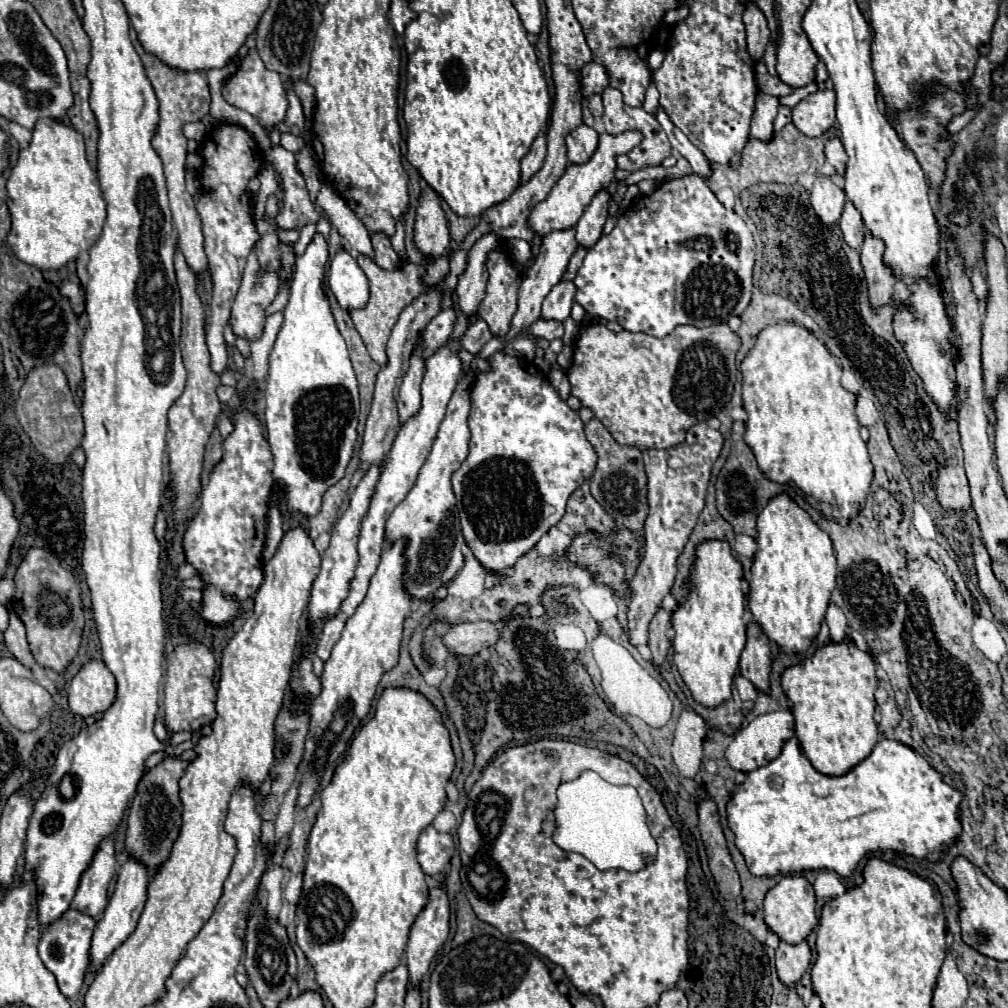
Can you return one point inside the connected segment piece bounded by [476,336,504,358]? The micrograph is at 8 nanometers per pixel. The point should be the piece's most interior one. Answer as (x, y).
(496, 343)

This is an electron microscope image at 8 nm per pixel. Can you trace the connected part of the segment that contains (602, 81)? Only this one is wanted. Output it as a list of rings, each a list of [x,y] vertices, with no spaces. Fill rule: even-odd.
[[[588,62],[580,70],[580,74],[582,74],[582,96],[584,98],[600,94],[608,86],[606,70],[600,64],[596,64],[596,62]]]

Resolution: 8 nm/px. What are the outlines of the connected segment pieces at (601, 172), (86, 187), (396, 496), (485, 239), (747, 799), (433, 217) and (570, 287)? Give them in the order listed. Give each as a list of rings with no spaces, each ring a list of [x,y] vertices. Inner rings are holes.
[[[628,130],[622,132],[620,136],[612,136],[608,132],[600,134],[600,144],[594,152],[594,156],[584,162],[584,164],[568,164],[568,168],[564,170],[564,176],[554,184],[552,192],[532,208],[530,216],[528,216],[528,224],[530,228],[544,236],[552,230],[566,230],[566,228],[574,228],[580,220],[580,216],[584,214],[584,208],[592,202],[592,196],[596,196],[596,192],[608,188],[614,180],[614,172],[616,172],[616,156],[620,156],[620,152],[630,152],[636,144],[640,144],[640,140],[644,140],[642,132],[638,130]]]
[[[54,118],[36,120],[32,140],[20,150],[6,190],[12,218],[8,244],[22,262],[40,270],[60,270],[68,260],[88,250],[104,228],[102,188],[86,158],[84,138],[70,124]]]
[[[454,340],[452,344],[448,342],[446,346],[442,346],[428,362],[426,362],[426,374],[424,374],[424,380],[422,380],[422,408],[420,412],[410,418],[398,432],[398,436],[394,438],[394,444],[392,444],[392,452],[390,456],[386,458],[384,462],[384,472],[380,474],[380,484],[376,484],[376,492],[372,496],[372,504],[368,508],[368,516],[364,518],[364,524],[360,528],[360,536],[358,536],[358,566],[356,566],[356,576],[352,578],[352,592],[348,592],[348,600],[344,600],[344,604],[340,606],[340,616],[334,616],[332,620],[328,620],[328,624],[324,624],[322,632],[320,632],[320,640],[318,640],[318,646],[316,646],[316,656],[330,656],[330,650],[332,646],[338,642],[340,638],[340,632],[346,624],[346,620],[352,616],[352,612],[360,606],[360,602],[364,600],[366,596],[366,590],[368,590],[368,584],[370,584],[370,578],[374,576],[376,572],[376,566],[380,562],[380,552],[382,552],[382,536],[384,536],[384,524],[388,520],[388,516],[392,514],[392,510],[404,500],[404,496],[410,492],[410,488],[414,486],[416,482],[416,476],[418,476],[418,470],[422,468],[428,452],[430,452],[430,446],[436,438],[436,432],[438,432],[438,426],[444,418],[444,412],[446,412],[446,404],[460,380],[460,374],[462,374],[462,362],[460,358],[456,356],[456,350],[460,348],[458,340]]]
[[[484,234],[474,248],[468,254],[468,266],[466,272],[460,276],[456,294],[458,294],[458,306],[460,312],[466,318],[472,318],[478,314],[478,306],[484,298],[486,292],[486,282],[488,282],[488,272],[486,272],[486,254],[498,244],[496,234]]]
[[[792,736],[792,738],[784,744],[784,748],[782,748],[782,752],[780,752],[780,756],[778,756],[776,760],[772,760],[772,762],[768,762],[766,766],[762,766],[762,768],[752,770],[752,772],[746,774],[746,780],[738,786],[736,794],[734,794],[732,800],[728,802],[728,826],[730,826],[730,830],[734,832],[734,836],[736,836],[736,846],[738,846],[738,850],[742,852],[742,856],[746,858],[746,864],[748,864],[748,868],[750,868],[750,872],[752,872],[754,876],[798,874],[798,872],[802,872],[802,870],[822,870],[822,868],[824,868],[824,870],[834,870],[834,872],[838,872],[840,876],[850,876],[852,870],[856,868],[856,864],[858,864],[866,854],[876,852],[876,850],[884,850],[884,848],[896,850],[896,852],[906,852],[906,854],[916,856],[916,858],[940,860],[942,854],[944,854],[944,850],[946,850],[946,846],[958,838],[960,828],[962,828],[962,826],[960,826],[960,820],[958,820],[958,804],[960,804],[960,798],[962,798],[962,794],[960,794],[956,788],[952,788],[952,786],[948,786],[946,782],[942,782],[940,774],[938,774],[934,768],[930,768],[928,762],[926,762],[916,750],[912,750],[910,746],[906,746],[906,744],[902,744],[902,742],[886,740],[886,738],[884,738],[884,740],[876,742],[876,746],[874,746],[874,750],[870,752],[870,756],[866,756],[862,762],[858,762],[854,768],[850,768],[846,774],[842,774],[842,776],[828,776],[828,774],[818,772],[818,770],[810,764],[810,760],[804,756],[804,752],[802,752],[802,748],[800,748],[798,738]]]
[[[428,188],[420,198],[414,222],[414,240],[416,248],[420,248],[420,254],[426,258],[436,260],[440,256],[448,256],[450,250],[448,222],[440,208],[438,194],[432,188]]]
[[[558,282],[544,298],[540,320],[564,322],[570,316],[572,302],[574,302],[574,282]]]

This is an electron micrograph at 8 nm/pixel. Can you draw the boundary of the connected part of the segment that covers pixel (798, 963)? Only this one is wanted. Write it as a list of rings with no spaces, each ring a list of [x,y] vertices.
[[[802,940],[800,944],[788,944],[788,942],[780,942],[778,950],[776,950],[776,972],[778,978],[782,980],[784,986],[796,984],[802,974],[806,972],[808,964],[810,964],[810,946],[806,940]]]

